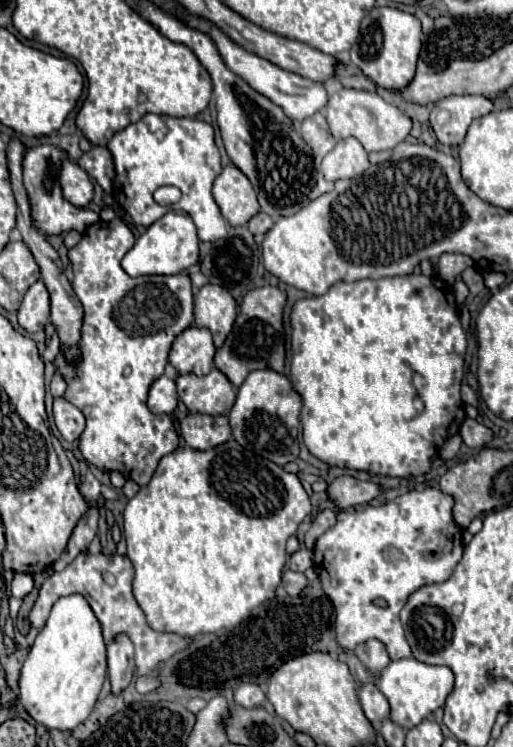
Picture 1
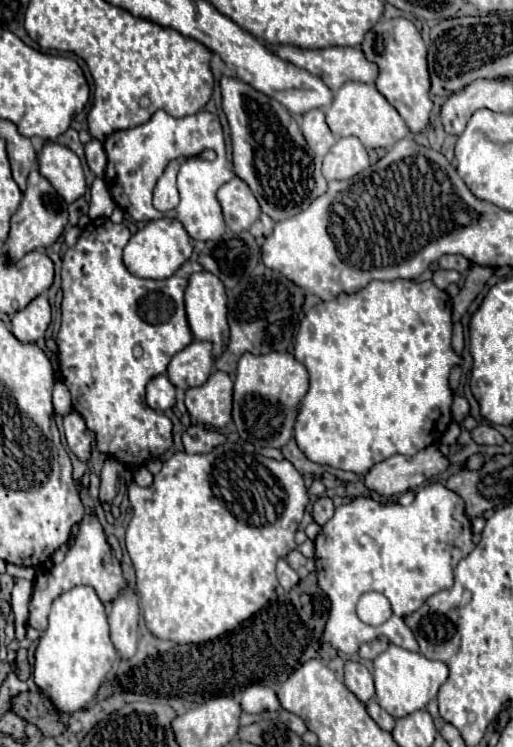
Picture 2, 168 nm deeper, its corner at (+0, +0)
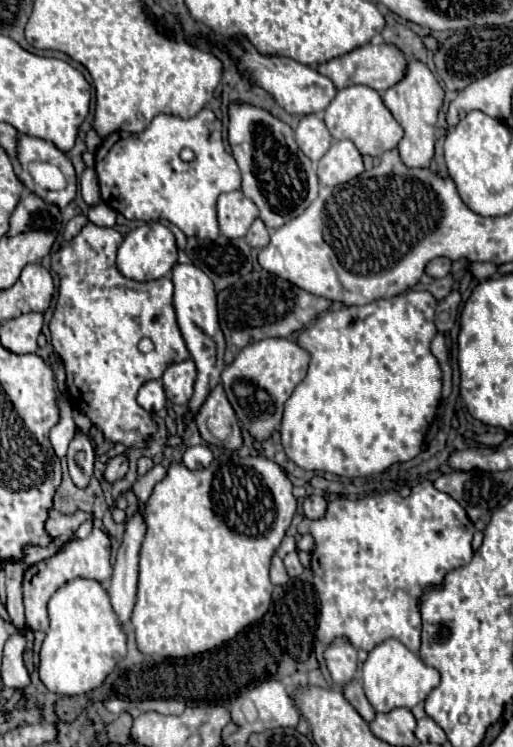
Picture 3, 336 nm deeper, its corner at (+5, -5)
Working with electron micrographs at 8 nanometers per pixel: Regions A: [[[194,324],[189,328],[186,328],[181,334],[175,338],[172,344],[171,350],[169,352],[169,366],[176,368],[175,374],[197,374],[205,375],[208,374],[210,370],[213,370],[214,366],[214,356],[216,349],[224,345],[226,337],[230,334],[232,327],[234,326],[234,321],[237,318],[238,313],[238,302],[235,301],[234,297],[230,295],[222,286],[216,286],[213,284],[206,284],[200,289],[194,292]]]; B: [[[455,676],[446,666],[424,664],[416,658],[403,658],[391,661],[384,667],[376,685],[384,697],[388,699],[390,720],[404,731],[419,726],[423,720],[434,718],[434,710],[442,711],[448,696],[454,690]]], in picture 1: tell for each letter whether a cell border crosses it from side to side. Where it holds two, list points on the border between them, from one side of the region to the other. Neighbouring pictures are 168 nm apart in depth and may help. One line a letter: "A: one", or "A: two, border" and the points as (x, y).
A: two, border (194, 324), (205, 327), (211, 333), (212, 342), (217, 348)
B: one

